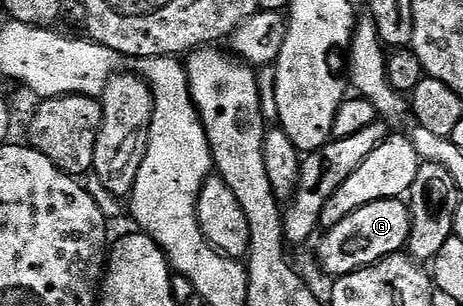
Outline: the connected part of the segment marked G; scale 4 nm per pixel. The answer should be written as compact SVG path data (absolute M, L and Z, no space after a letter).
M386 198L365 208L357 208L353 216L345 216L341 224L323 230L319 242L319 266L332 279L357 272L363 266L371 266L391 254L400 253L406 247L411 227L411 207L403 198Z

